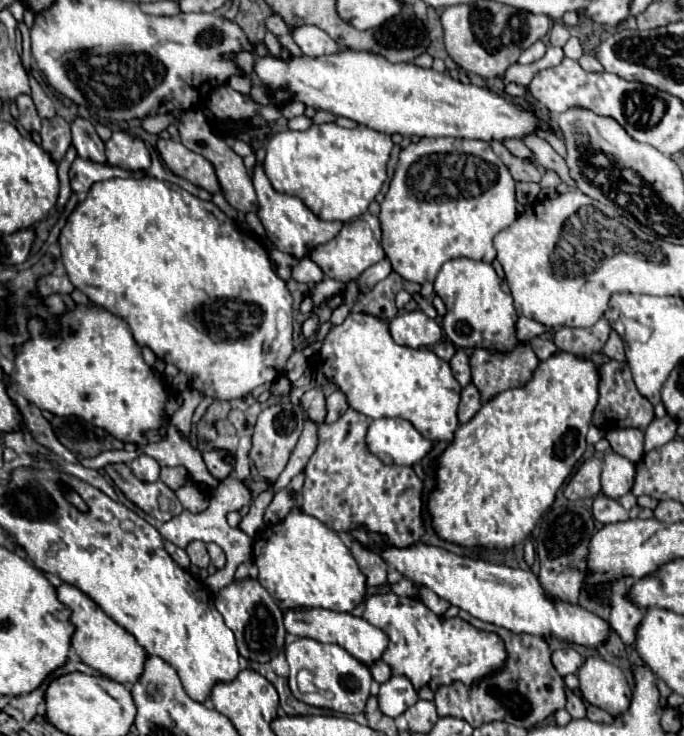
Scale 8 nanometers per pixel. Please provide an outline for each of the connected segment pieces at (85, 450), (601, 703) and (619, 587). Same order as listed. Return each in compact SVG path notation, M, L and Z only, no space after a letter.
M57 416L51 420L51 424L61 444L83 458L97 456L109 448L119 448L119 442L111 438L111 434L93 424L83 422L77 416Z
M589 656L577 676L579 690L589 704L605 708L611 716L619 716L625 708L629 708L631 688L615 664Z
M631 576L617 578L613 582L613 596L611 596L611 618L609 624L611 628L621 636L625 646L633 646L637 640L637 630L643 620L641 608L633 608L629 600L625 600L625 592L631 588L635 580Z

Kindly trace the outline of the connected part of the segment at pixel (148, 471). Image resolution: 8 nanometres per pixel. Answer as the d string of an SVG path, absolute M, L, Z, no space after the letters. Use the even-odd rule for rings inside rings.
M141 454L133 462L129 462L129 468L143 482L155 482L155 480L159 480L159 464L146 454Z

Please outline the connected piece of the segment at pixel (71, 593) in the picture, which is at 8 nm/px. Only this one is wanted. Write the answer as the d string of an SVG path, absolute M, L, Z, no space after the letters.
M63 584L57 588L57 596L59 600L71 608L73 616L73 624L75 624L75 634L73 634L73 648L77 650L77 654L81 656L81 660L99 670L103 676L121 682L121 684L135 684L143 670L145 670L145 662L147 662L147 652L143 646L137 644L135 636L129 634L123 626L119 626L115 620L111 620L87 594L83 594L79 588L71 586L71 584Z

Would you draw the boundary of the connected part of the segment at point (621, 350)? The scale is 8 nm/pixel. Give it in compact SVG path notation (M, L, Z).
M611 332L611 336L609 336L603 352L605 352L609 358L613 358L613 360L619 360L619 362L625 362L625 360L627 360L627 358L625 358L625 344L623 344L623 340L619 338L617 332Z

